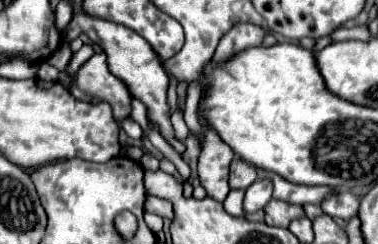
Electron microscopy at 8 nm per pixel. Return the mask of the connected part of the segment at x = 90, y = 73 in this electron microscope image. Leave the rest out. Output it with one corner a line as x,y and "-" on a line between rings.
95,54
75,76
71,86
71,94
77,100
85,102
109,102
113,108
115,120
123,120
131,116
131,92
125,88
117,76
109,72
107,56

